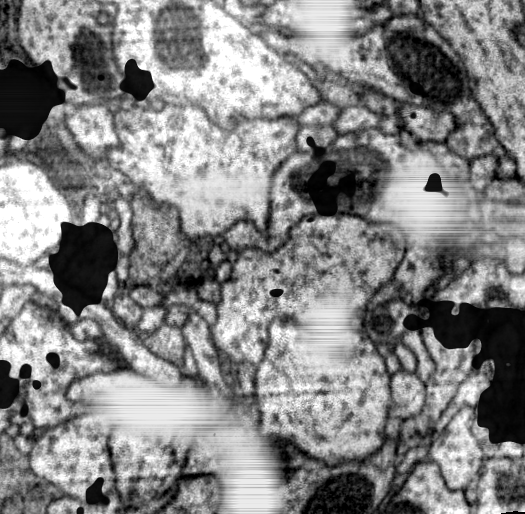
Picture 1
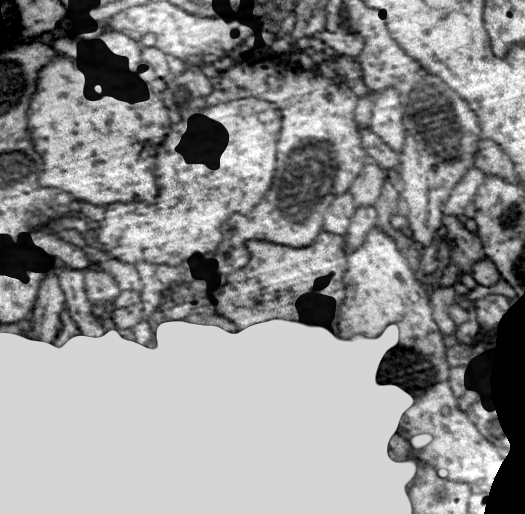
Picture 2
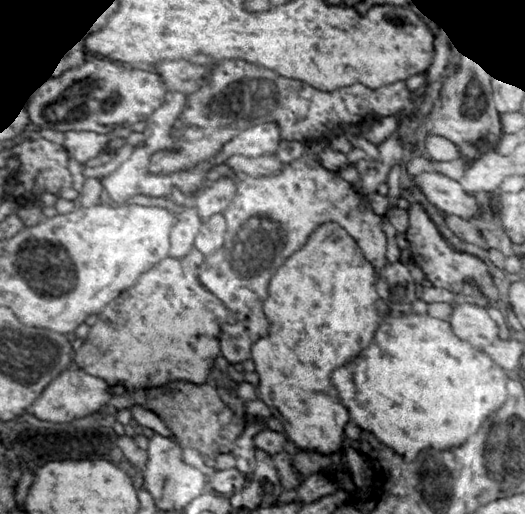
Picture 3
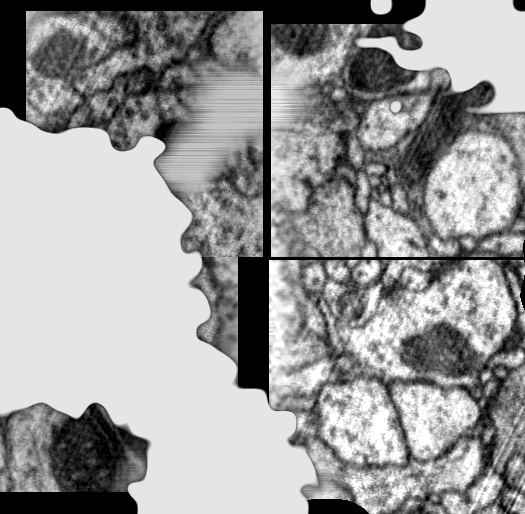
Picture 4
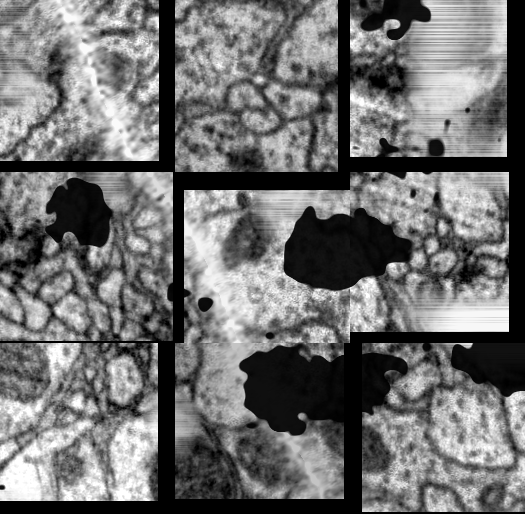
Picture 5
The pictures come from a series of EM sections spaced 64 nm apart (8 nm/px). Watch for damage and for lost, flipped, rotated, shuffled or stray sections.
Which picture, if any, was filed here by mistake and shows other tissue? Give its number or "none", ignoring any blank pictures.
none

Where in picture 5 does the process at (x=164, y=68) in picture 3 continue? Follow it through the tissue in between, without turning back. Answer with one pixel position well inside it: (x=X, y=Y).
(x=126, y=10)

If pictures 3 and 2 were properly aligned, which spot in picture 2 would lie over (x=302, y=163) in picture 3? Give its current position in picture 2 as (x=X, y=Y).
(x=345, y=100)

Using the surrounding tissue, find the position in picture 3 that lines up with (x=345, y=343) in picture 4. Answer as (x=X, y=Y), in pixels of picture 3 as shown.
(x=299, y=504)

